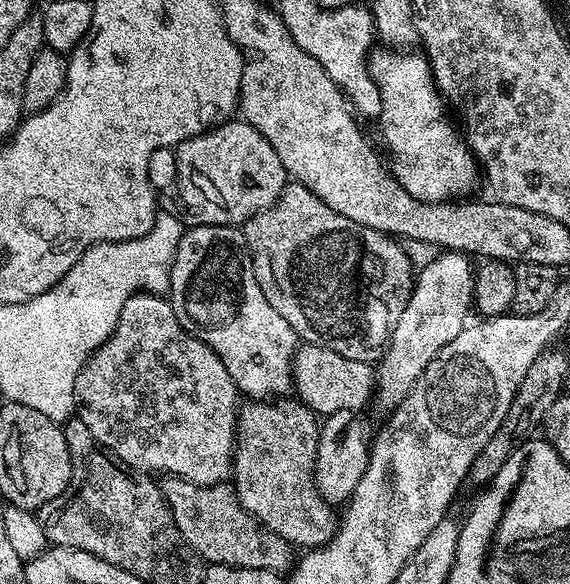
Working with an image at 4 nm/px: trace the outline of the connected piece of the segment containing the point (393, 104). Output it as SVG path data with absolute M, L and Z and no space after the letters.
M380 46L368 57L368 69L378 86L380 95L380 136L392 155L390 171L396 181L411 194L415 200L429 202L448 202L453 198L464 198L478 180L478 165L471 148L468 147L463 135L458 134L458 128L448 121L444 113L445 101L442 99L436 81L432 79L432 68L428 65L427 55L416 50L393 50Z

